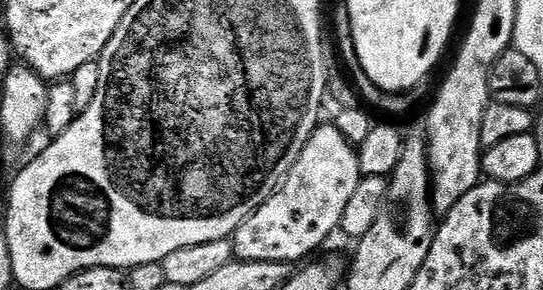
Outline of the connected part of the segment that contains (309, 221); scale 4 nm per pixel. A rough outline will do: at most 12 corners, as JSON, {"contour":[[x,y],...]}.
{"contour":[[336,123],[233,232],[236,259],[293,266],[333,231],[362,175]]}

